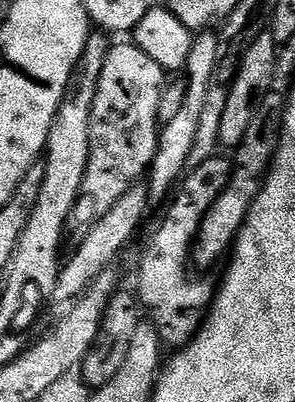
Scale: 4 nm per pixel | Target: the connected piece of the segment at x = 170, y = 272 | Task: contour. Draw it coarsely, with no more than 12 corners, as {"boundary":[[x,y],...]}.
{"boundary":[[223,154],[182,177],[155,256],[139,264],[138,303],[178,350],[202,328],[217,288],[191,280],[193,236],[231,181]]}

